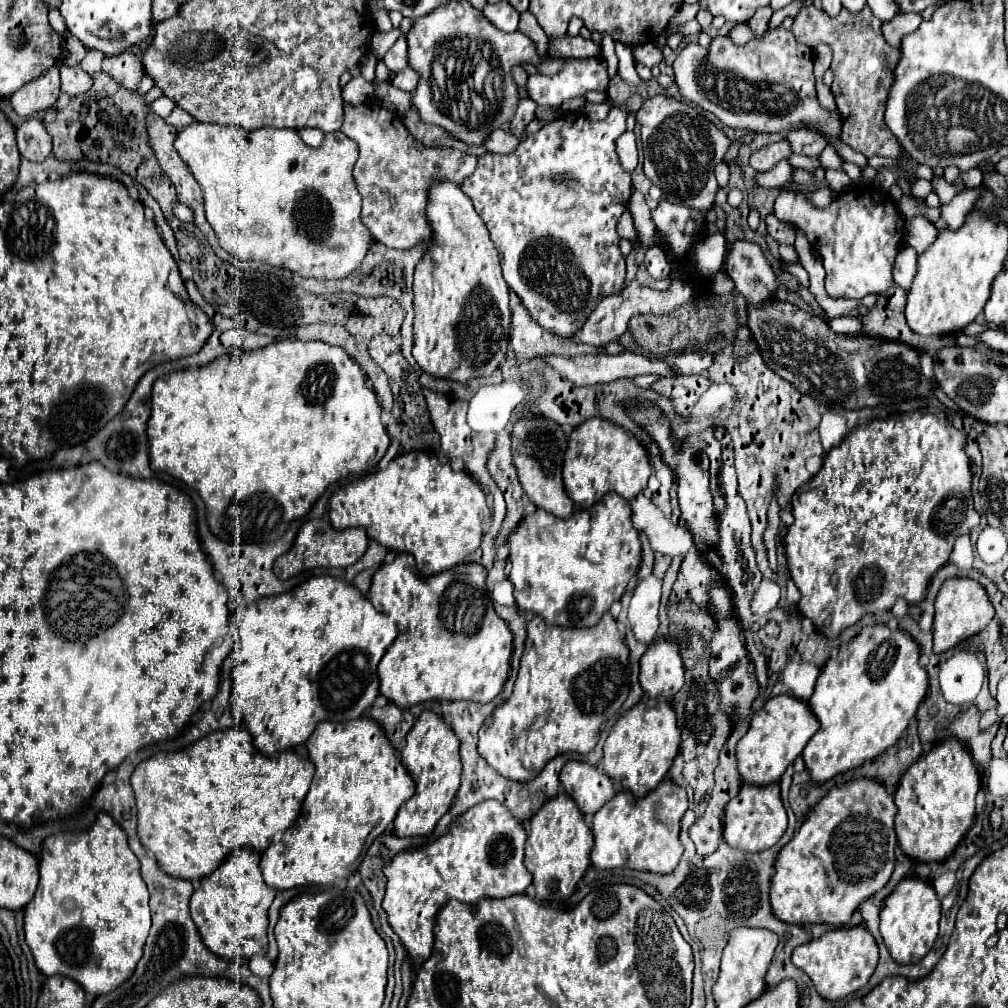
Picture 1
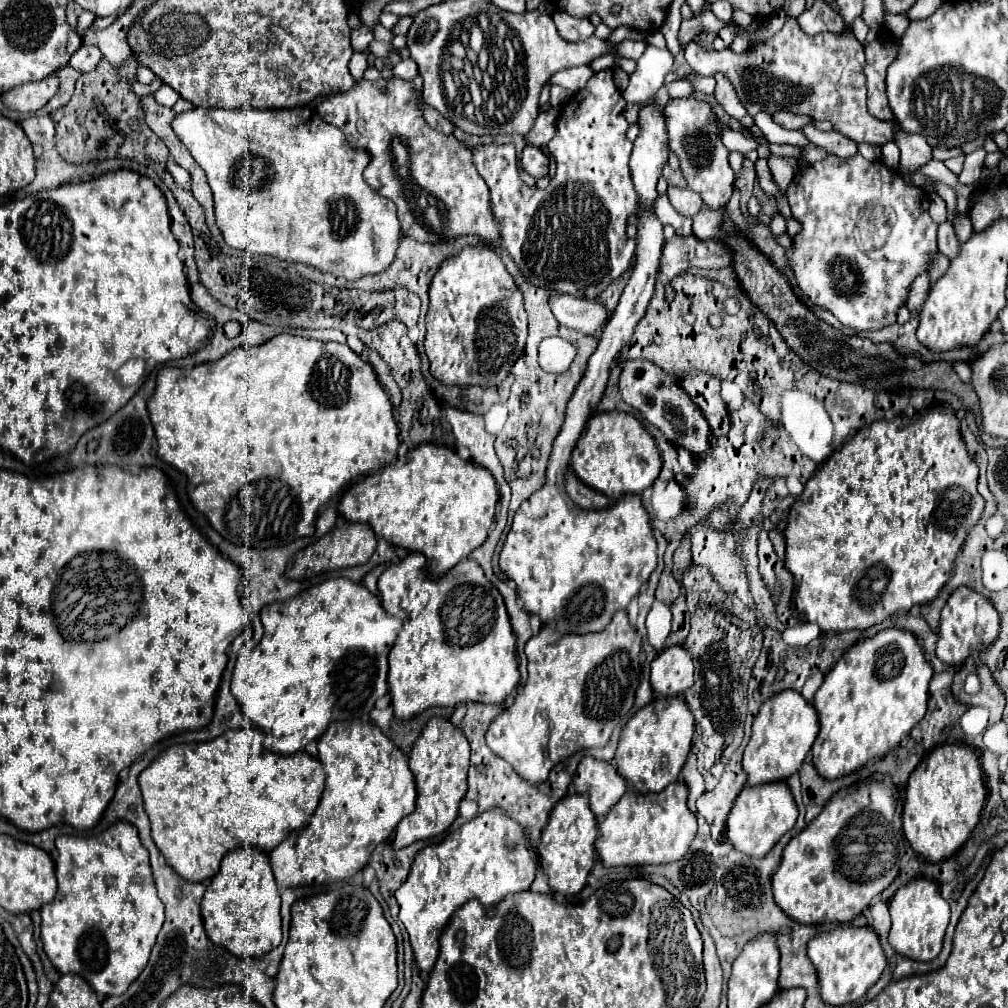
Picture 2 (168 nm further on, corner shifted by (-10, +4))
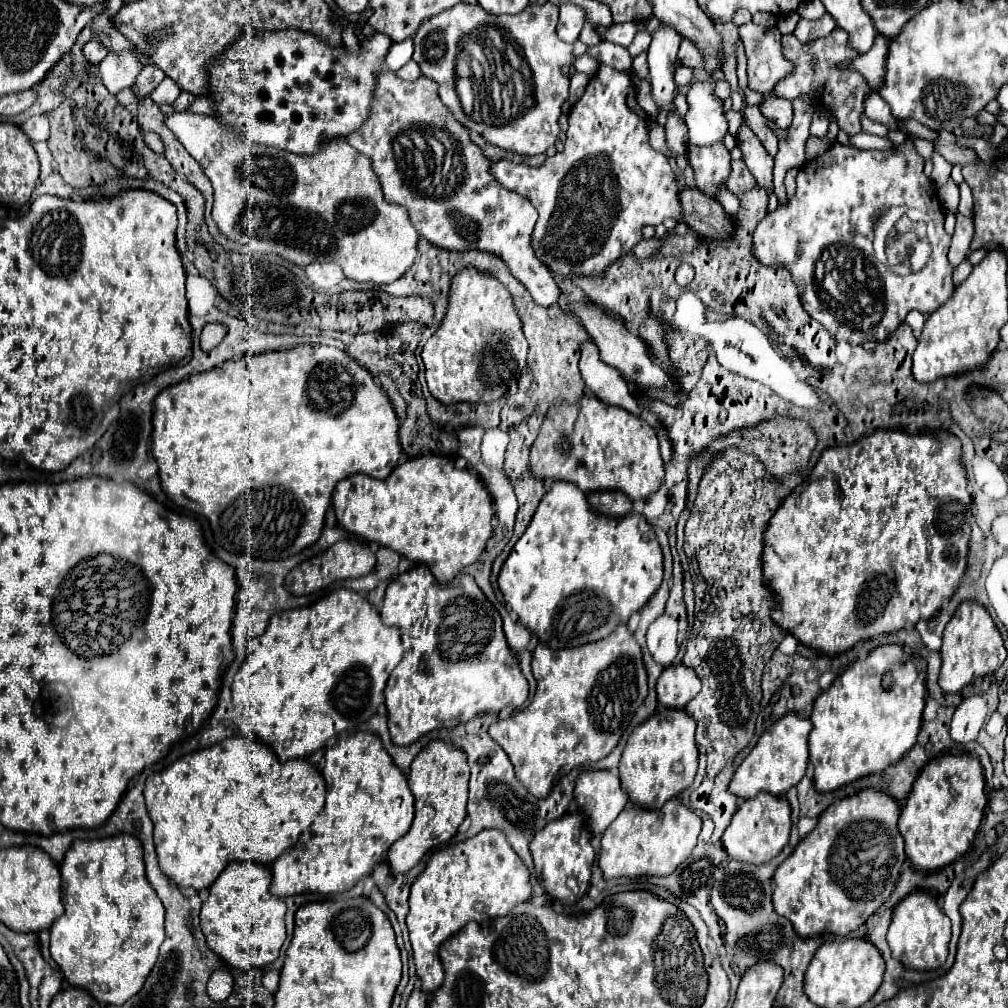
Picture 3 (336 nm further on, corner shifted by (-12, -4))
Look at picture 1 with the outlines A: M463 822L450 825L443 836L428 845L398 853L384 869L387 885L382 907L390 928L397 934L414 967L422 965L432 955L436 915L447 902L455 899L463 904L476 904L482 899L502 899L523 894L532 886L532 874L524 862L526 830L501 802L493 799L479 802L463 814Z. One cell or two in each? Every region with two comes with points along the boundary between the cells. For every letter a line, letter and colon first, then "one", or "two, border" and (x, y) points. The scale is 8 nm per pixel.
A: one

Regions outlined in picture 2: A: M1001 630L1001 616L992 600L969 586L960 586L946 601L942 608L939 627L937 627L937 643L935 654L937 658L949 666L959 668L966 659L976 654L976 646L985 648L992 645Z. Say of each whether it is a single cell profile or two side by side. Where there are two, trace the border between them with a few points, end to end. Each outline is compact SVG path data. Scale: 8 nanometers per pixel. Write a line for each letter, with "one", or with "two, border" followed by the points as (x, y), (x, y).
A: one

